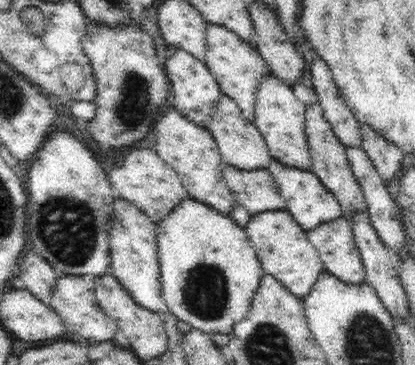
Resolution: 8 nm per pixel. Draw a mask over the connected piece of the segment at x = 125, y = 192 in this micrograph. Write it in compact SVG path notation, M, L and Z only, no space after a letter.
M140 149L128 155L120 166L108 174L113 199L126 200L136 205L152 222L164 222L183 202L189 199L176 170L153 149Z

